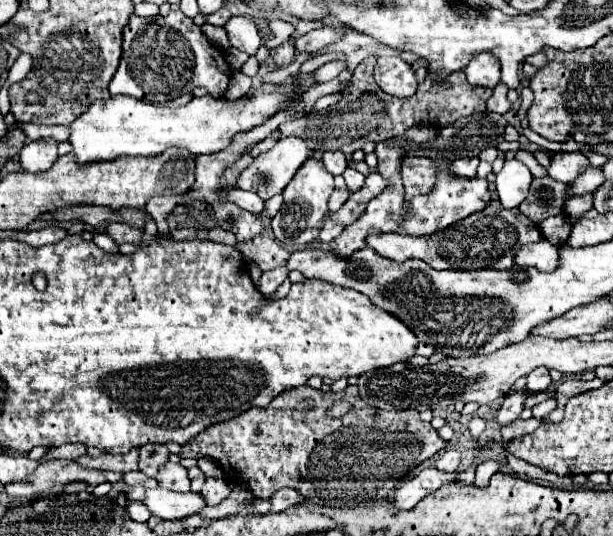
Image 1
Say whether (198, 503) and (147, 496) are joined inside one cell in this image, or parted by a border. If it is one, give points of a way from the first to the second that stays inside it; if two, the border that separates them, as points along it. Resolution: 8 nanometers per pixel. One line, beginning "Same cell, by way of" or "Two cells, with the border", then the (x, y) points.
Same cell, by way of (172, 501)

